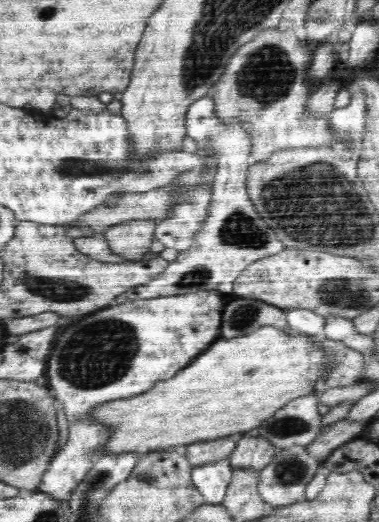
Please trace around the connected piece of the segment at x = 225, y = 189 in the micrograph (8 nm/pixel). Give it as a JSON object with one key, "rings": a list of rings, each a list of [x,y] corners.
{"rings":[[[209,94],[200,97],[185,113],[187,137],[194,139],[198,147],[210,149],[216,163],[216,174],[211,185],[211,203],[207,207],[209,215],[203,229],[195,235],[193,245],[185,251],[179,251],[177,259],[168,263],[163,273],[148,281],[147,285],[138,285],[121,293],[110,305],[211,290],[220,291],[224,296],[232,295],[235,279],[250,263],[285,249],[276,233],[257,214],[255,204],[251,203],[247,192],[245,177],[251,165],[251,136],[247,132],[247,124],[241,120],[225,124],[215,115],[215,109],[215,101]]]}

